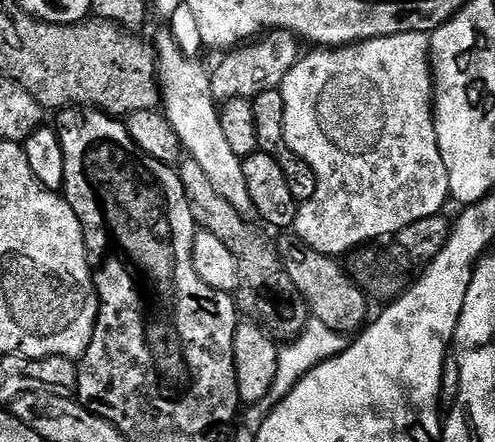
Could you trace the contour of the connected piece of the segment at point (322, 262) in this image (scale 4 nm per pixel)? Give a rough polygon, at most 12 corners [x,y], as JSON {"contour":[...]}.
{"contour":[[294,234],[280,261],[311,319],[359,333],[370,300],[339,259]]}

